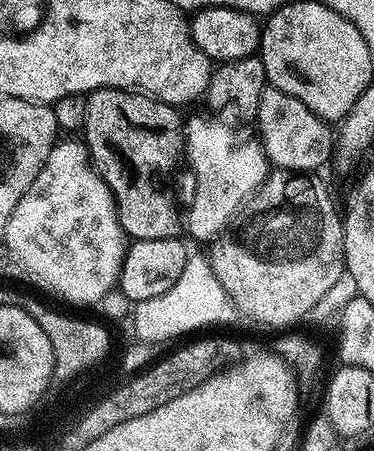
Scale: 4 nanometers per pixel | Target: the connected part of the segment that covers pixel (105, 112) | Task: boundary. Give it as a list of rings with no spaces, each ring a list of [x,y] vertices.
[[[95,89],[86,96],[85,102],[87,119],[83,141],[89,150],[93,168],[107,183],[113,200],[117,202],[117,218],[126,238],[142,241],[178,236],[183,229],[183,213],[177,210],[179,197],[175,192],[173,176],[178,172],[177,164],[183,161],[183,117],[181,121],[177,114],[180,112],[157,97],[131,89]]]

